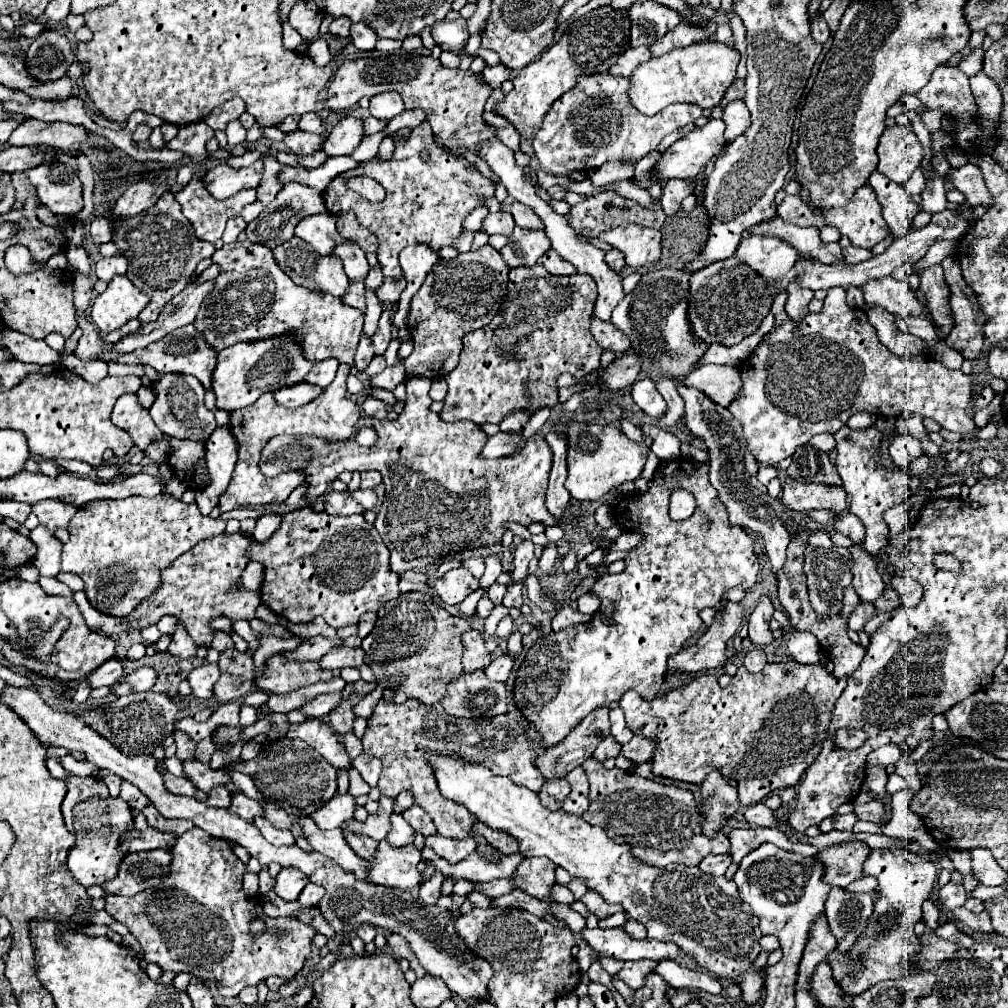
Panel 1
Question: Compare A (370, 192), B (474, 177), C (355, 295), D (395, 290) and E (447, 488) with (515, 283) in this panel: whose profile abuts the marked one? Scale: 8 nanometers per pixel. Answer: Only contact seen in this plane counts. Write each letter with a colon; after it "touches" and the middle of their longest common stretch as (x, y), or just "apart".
A: apart
B: apart
C: apart
D: apart
E: touches (457, 420)

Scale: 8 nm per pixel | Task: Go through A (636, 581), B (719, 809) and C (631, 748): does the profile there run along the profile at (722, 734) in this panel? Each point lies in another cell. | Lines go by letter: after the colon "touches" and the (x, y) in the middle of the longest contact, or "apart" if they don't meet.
A: touches (637, 693)
B: touches (727, 781)
C: touches (651, 739)

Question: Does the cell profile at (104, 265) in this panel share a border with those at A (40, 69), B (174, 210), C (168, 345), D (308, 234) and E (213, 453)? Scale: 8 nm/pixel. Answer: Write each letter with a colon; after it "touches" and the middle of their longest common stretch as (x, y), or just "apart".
A: apart
B: touches (127, 262)
C: apart
D: apart
E: apart

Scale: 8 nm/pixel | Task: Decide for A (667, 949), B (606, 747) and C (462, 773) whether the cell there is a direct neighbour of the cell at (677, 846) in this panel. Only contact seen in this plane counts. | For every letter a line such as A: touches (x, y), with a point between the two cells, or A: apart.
A: apart
B: touches (596, 759)
C: touches (630, 850)

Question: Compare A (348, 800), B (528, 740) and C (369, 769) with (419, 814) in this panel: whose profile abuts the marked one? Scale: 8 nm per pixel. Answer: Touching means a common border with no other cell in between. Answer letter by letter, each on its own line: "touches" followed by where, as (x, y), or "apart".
A: apart
B: touches (429, 815)
C: apart

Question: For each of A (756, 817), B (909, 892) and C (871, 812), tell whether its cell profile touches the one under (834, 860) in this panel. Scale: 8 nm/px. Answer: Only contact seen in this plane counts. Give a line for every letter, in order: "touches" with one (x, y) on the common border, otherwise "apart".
A: apart
B: touches (864, 861)
C: apart

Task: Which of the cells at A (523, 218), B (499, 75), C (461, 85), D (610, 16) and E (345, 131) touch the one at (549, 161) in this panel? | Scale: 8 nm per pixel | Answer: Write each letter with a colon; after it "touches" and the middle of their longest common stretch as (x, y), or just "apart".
A: apart
B: apart
C: apart
D: touches (555, 100)
E: apart

